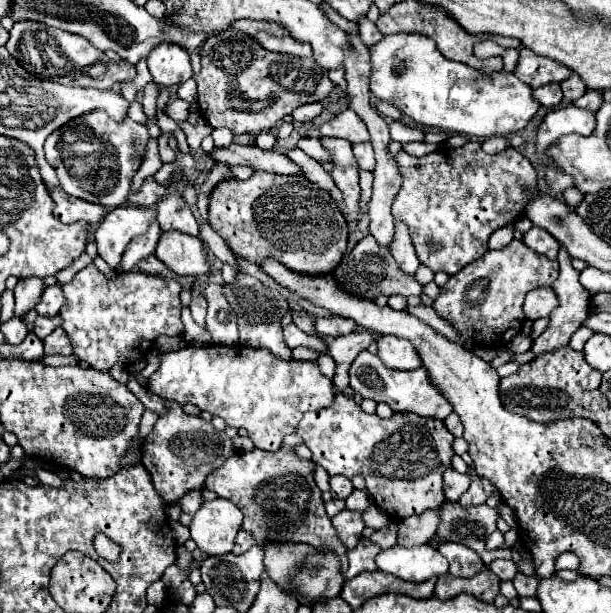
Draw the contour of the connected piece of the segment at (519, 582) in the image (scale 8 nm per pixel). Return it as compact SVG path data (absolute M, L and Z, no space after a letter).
M517 574L513 578L513 586L517 590L517 596L535 596L537 592L537 582L539 578L537 576L523 576L523 574Z

